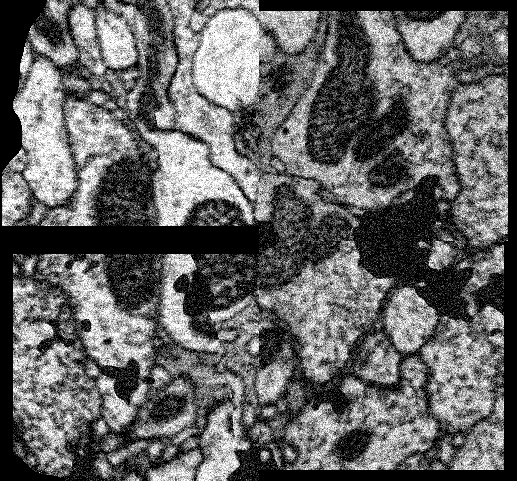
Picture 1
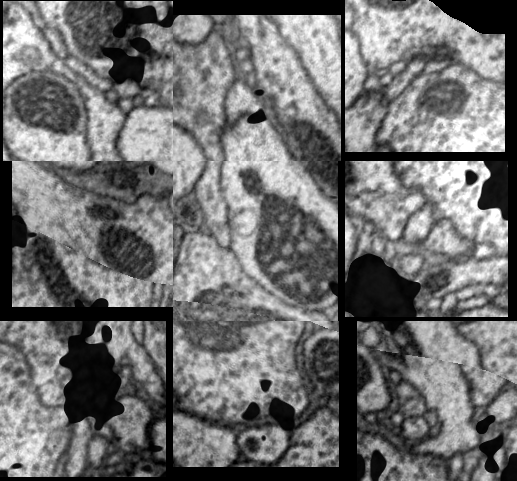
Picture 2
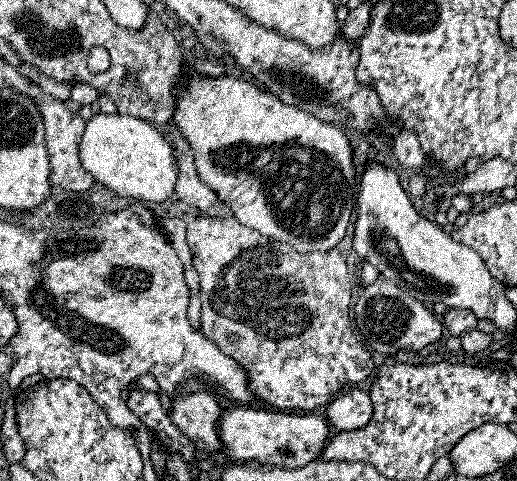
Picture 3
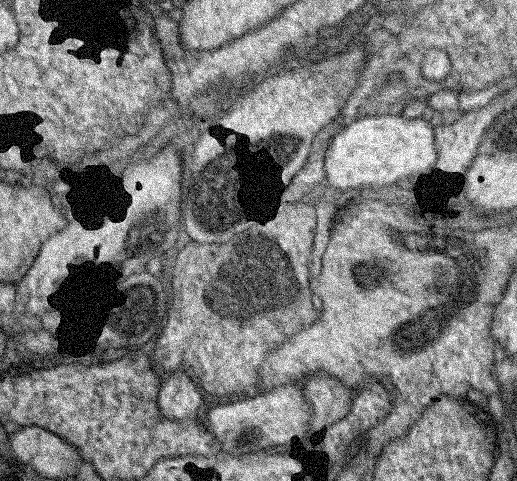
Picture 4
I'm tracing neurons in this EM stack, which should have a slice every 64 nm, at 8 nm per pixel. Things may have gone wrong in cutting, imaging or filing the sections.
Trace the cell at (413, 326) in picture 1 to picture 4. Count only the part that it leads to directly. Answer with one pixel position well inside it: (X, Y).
(281, 418)

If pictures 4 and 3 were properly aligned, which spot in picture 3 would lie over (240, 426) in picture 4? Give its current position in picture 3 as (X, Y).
(292, 438)

